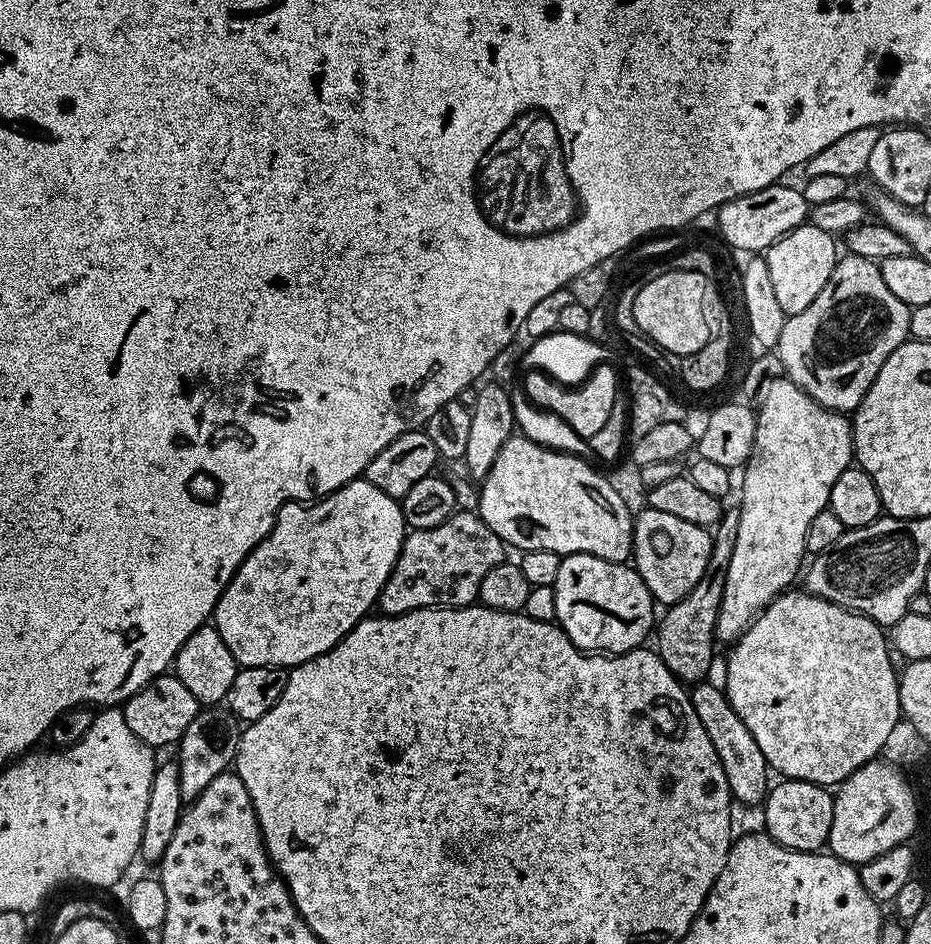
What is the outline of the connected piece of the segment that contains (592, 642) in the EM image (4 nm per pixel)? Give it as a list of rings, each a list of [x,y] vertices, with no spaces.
[[[572,552],[561,557],[558,578],[553,584],[555,590],[556,620],[574,642],[576,648],[583,652],[597,652],[605,655],[620,655],[641,647],[651,635],[656,624],[654,607],[656,601],[649,588],[636,572],[635,567],[627,563],[612,563],[608,559],[600,559],[594,555]]]

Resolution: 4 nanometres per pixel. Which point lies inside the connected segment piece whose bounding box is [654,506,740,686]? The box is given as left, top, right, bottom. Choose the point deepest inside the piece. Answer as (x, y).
(685, 637)

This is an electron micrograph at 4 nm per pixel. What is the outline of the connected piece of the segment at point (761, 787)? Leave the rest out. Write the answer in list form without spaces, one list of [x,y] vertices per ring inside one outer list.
[[[700,682],[691,689],[690,695],[694,714],[698,714],[698,722],[706,730],[714,750],[718,750],[718,762],[722,762],[722,770],[726,774],[728,788],[732,791],[733,801],[744,804],[759,805],[768,795],[770,787],[770,769],[762,750],[758,750],[758,742],[754,742],[754,734],[746,730],[746,722],[738,718],[734,706],[730,706],[728,695],[719,683]]]

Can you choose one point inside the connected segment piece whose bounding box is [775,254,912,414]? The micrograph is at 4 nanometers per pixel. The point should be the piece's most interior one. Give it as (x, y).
(833, 350)

